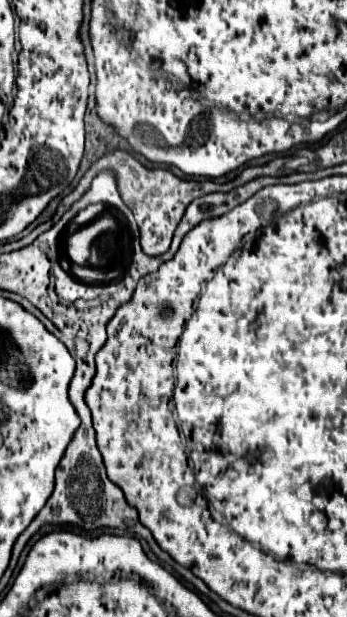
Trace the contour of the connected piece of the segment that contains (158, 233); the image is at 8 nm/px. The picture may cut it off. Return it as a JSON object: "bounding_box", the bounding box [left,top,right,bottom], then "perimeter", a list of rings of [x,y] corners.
{"bounding_box":[62,149,200,255],"perimeter":[[[116,149],[116,151],[104,153],[98,161],[94,161],[88,167],[88,171],[82,175],[80,183],[62,199],[62,205],[68,209],[90,187],[92,177],[98,171],[108,169],[108,167],[112,167],[116,171],[120,195],[126,201],[126,205],[134,211],[134,217],[136,217],[138,227],[140,227],[140,243],[142,243],[142,249],[148,255],[162,255],[162,253],[166,253],[168,247],[170,247],[174,229],[180,223],[186,207],[200,195],[200,183],[198,181],[178,179],[170,169],[148,169],[148,167],[140,165],[140,161],[130,151]]]}

